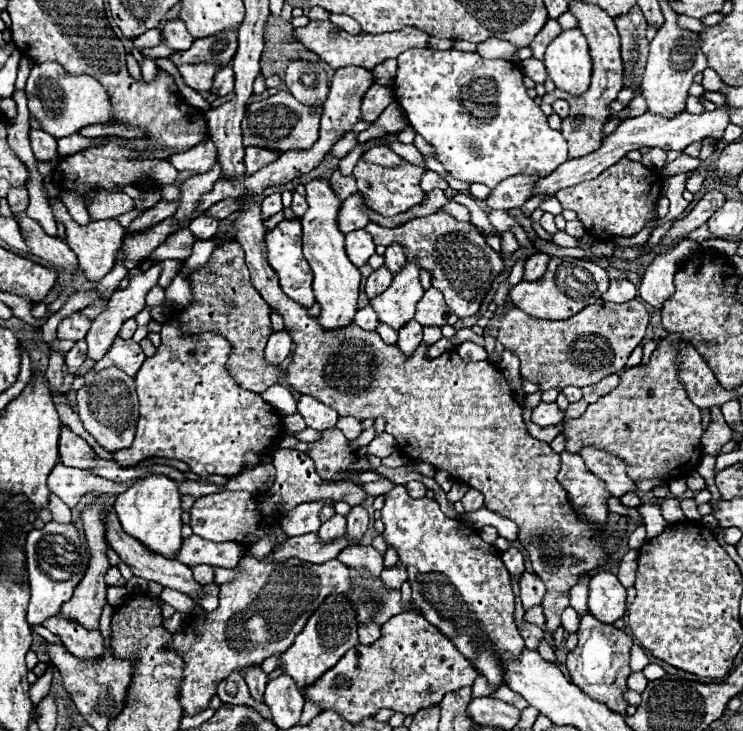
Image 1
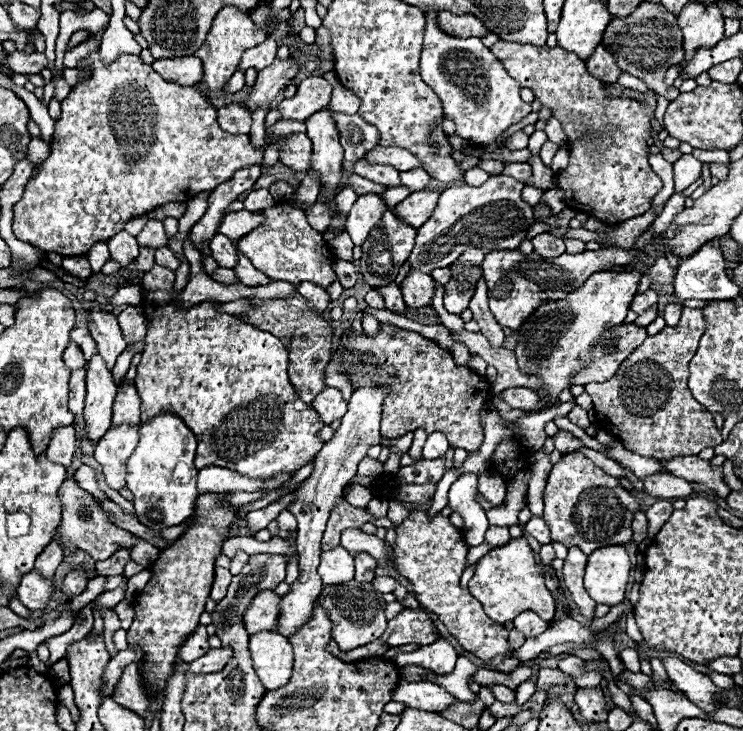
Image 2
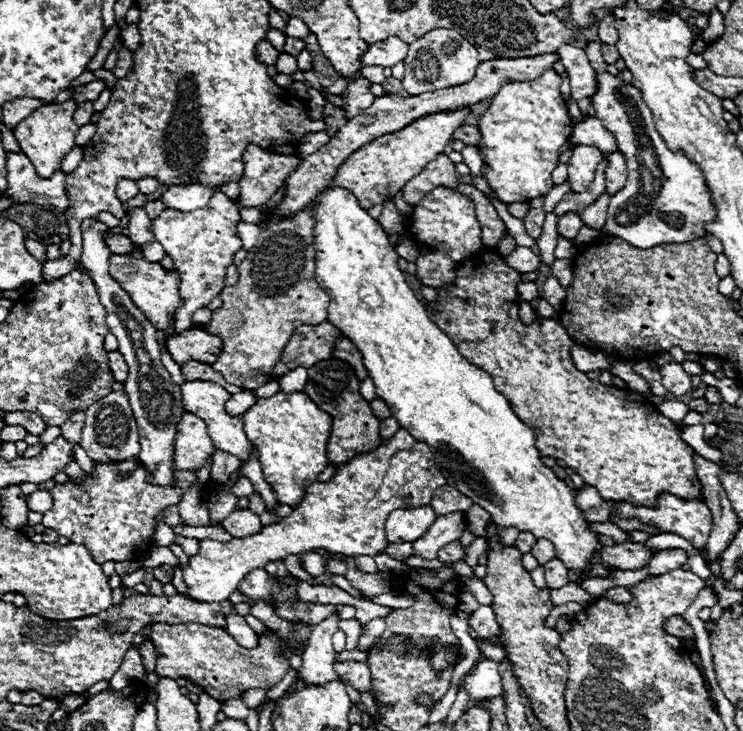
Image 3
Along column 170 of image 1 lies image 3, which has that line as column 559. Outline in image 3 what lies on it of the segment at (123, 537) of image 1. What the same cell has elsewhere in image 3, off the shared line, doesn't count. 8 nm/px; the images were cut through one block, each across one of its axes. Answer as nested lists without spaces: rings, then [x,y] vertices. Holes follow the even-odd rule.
[[[554,558],[554,560],[546,562],[544,570],[546,570],[546,586],[550,590],[558,590],[568,584],[568,568],[564,566],[562,560]]]

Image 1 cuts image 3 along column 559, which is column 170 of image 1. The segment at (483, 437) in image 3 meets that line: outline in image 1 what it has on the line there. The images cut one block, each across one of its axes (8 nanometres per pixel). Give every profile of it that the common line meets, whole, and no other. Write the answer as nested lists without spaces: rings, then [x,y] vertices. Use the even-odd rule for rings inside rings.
[[[152,474],[148,478],[142,478],[134,482],[126,492],[122,492],[116,498],[114,510],[120,518],[122,528],[126,534],[138,538],[144,546],[148,546],[152,552],[162,554],[166,558],[174,558],[178,546],[182,544],[182,508],[180,508],[180,490],[176,480]]]

